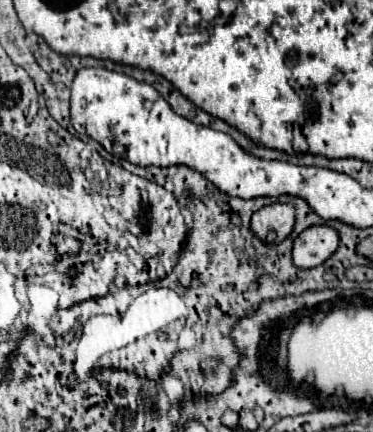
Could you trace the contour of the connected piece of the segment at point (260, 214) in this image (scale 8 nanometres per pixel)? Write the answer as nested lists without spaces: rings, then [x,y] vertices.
[[[289,203],[265,205],[251,217],[251,231],[255,233],[255,237],[259,237],[263,243],[269,245],[277,245],[285,237],[289,237],[293,225],[295,225],[295,209]]]

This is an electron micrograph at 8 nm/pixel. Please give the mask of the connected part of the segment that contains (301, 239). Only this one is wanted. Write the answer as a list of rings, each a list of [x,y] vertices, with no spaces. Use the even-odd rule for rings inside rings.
[[[313,225],[293,241],[293,263],[299,269],[311,269],[325,263],[339,247],[339,235],[329,225]]]

